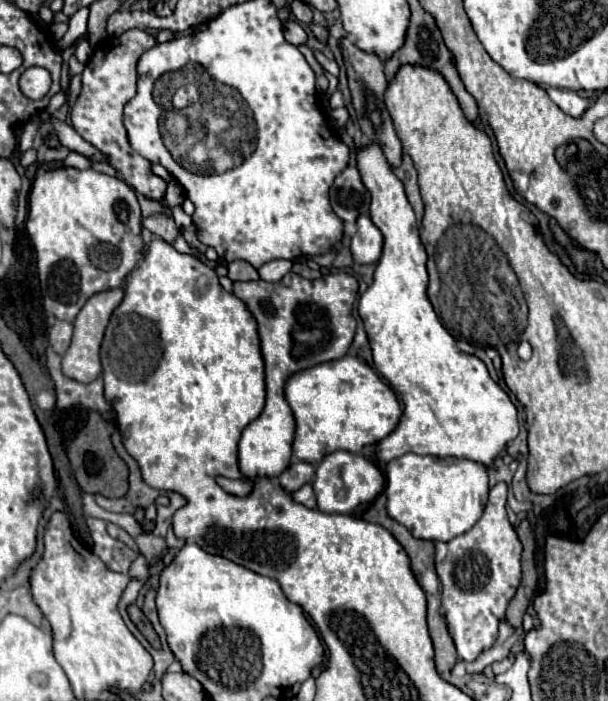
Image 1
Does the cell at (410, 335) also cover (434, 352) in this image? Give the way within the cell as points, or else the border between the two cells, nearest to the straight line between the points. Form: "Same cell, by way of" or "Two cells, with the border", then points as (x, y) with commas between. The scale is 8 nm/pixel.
Same cell, by way of (419, 348)

